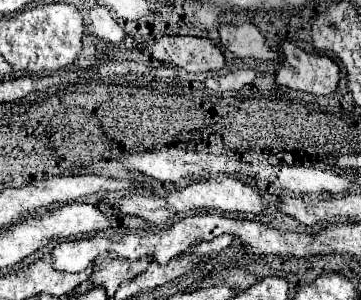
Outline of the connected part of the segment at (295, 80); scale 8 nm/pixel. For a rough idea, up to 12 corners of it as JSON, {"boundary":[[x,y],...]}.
{"boundary":[[292,41],[276,71],[278,85],[330,95],[340,69],[330,57],[310,55]]}

